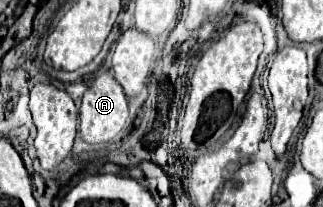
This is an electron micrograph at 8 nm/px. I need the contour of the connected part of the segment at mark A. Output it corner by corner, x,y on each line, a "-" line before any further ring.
109,70
101,72
91,80
87,92
83,94
81,108
79,108
79,134
89,144
109,142
123,130
123,126
127,122
127,114
129,114
127,96
125,96
123,88
117,84
117,80
113,78
113,74

